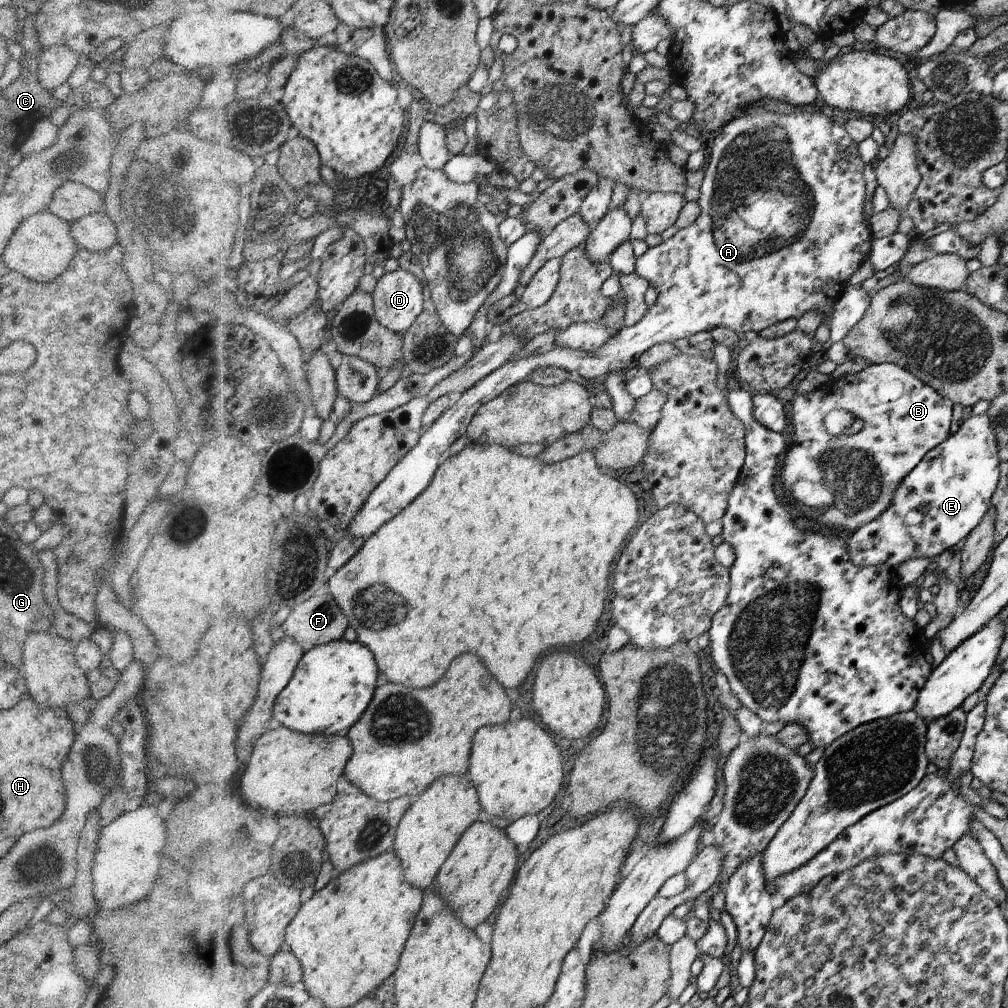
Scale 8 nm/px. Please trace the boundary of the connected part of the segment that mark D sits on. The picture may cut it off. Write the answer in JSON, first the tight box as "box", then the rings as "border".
{"box":[373,269,426,335],"border":[[[408,269],[385,274],[373,297],[378,320],[405,335],[425,311],[426,279]]]}

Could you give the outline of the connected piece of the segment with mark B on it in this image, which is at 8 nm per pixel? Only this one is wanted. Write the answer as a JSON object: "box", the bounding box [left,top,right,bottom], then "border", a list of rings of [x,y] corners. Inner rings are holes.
{"box":[780,363,952,532],"border":[[[894,363],[869,365],[853,375],[846,375],[832,380],[828,387],[820,390],[796,394],[790,401],[792,444],[784,457],[784,466],[780,473],[780,488],[785,502],[799,516],[828,526],[851,530],[852,532],[872,523],[886,511],[897,496],[900,484],[910,475],[932,448],[938,447],[950,436],[950,418],[952,418],[952,401],[943,397],[931,386],[925,385],[914,373]],[[830,410],[846,410],[854,420],[860,418],[863,428],[852,435],[835,436],[824,425],[824,418]],[[802,508],[812,510],[802,514]]]}

